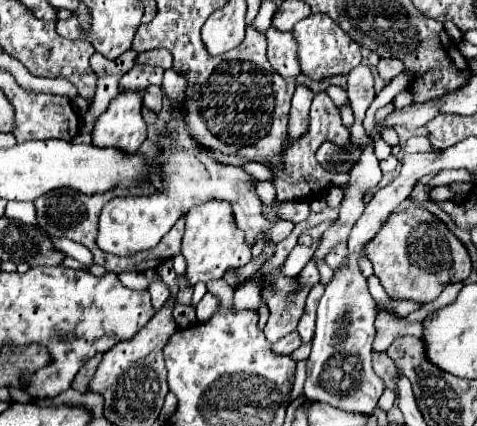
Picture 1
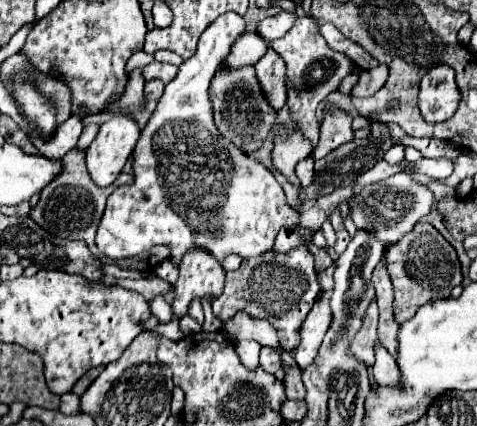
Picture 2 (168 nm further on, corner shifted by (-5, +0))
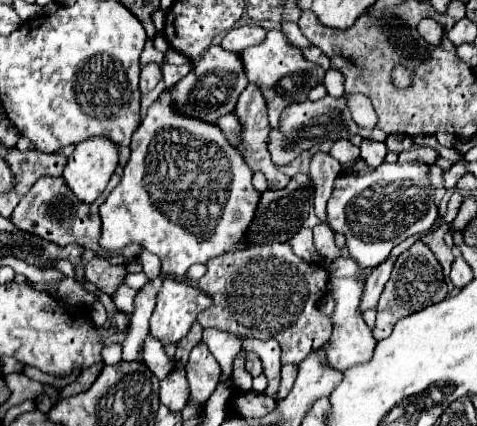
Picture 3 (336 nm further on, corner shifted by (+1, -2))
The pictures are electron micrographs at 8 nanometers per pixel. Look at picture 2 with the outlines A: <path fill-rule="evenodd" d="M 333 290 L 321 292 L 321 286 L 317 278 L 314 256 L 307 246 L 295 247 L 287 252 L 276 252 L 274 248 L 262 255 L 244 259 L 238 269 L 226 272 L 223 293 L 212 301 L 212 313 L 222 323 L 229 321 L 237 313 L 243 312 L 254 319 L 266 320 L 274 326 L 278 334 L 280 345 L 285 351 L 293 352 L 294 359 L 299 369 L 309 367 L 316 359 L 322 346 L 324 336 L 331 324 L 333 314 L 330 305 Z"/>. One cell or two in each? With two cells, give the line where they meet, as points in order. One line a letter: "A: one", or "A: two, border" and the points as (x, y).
A: two, border (321, 292), (301, 324), (298, 332), (300, 342), (292, 351)

